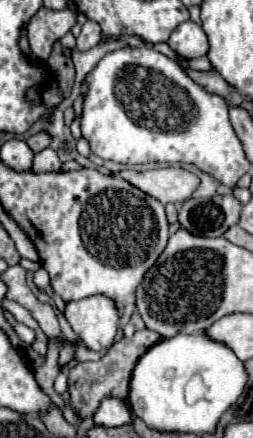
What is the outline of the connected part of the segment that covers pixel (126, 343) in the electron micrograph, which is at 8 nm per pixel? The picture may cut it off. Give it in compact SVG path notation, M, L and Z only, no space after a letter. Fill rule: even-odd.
M142 329L136 331L134 337L122 337L118 339L100 361L88 361L88 363L78 363L76 367L70 369L68 373L68 405L84 419L84 417L92 417L94 411L98 409L100 401L104 397L120 397L126 399L128 395L128 383L130 383L130 375L132 369L136 365L136 361L154 345L160 341L160 335L156 331L150 329Z

